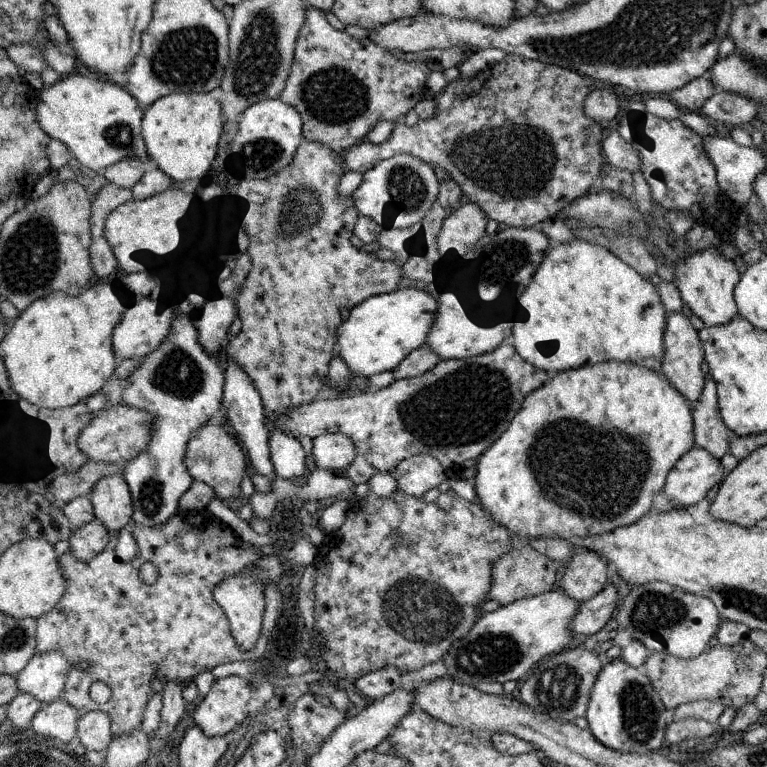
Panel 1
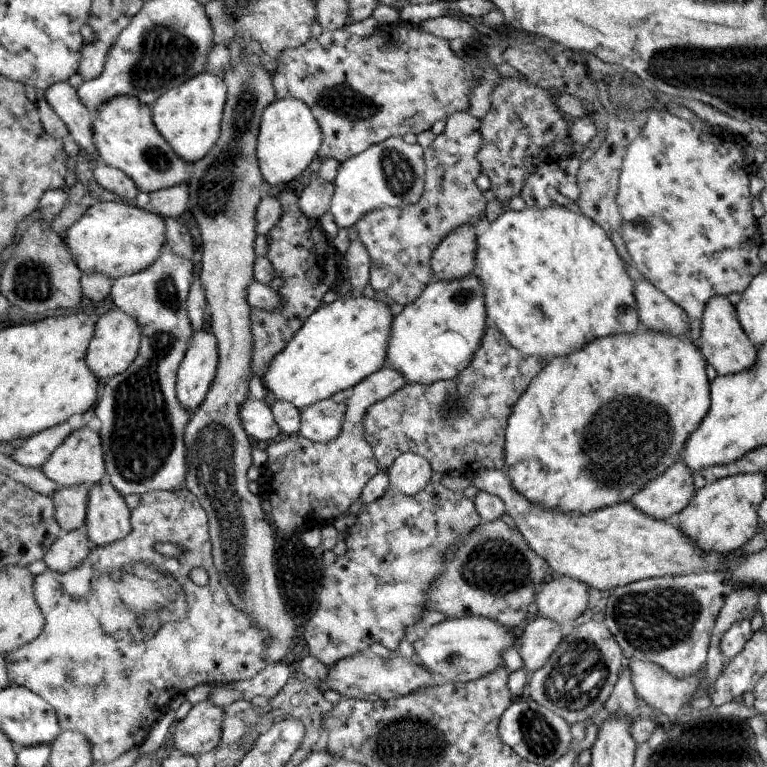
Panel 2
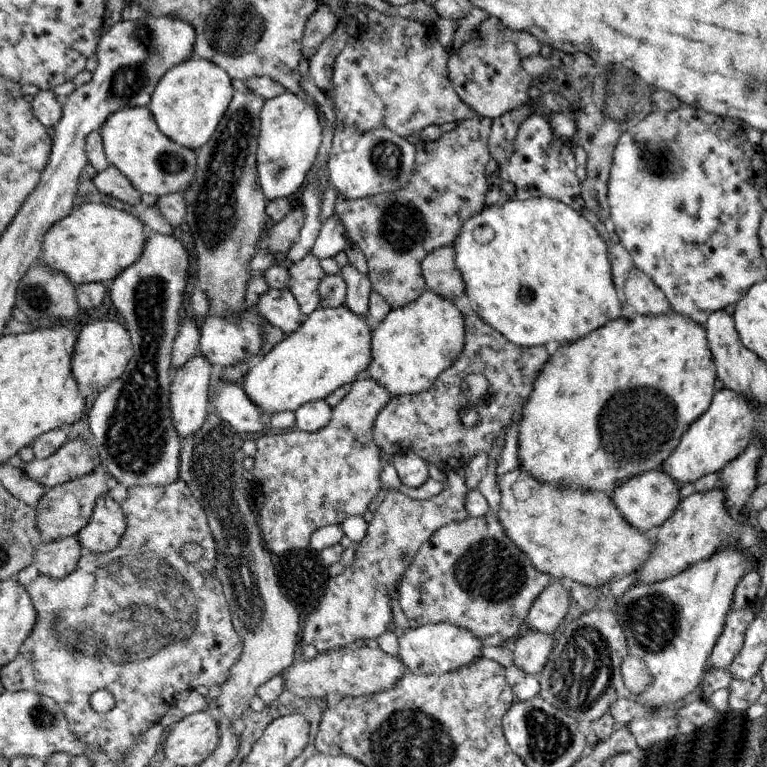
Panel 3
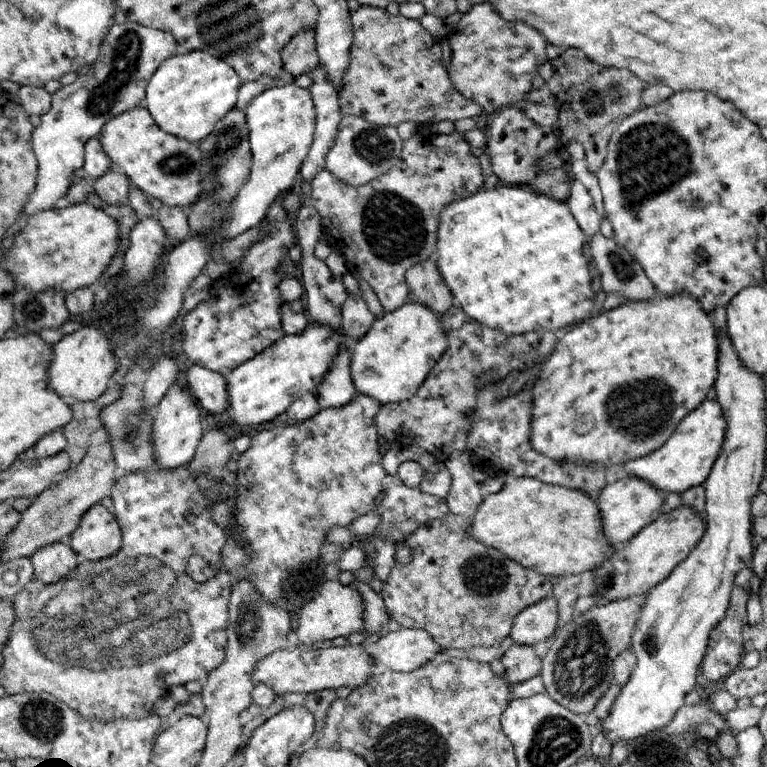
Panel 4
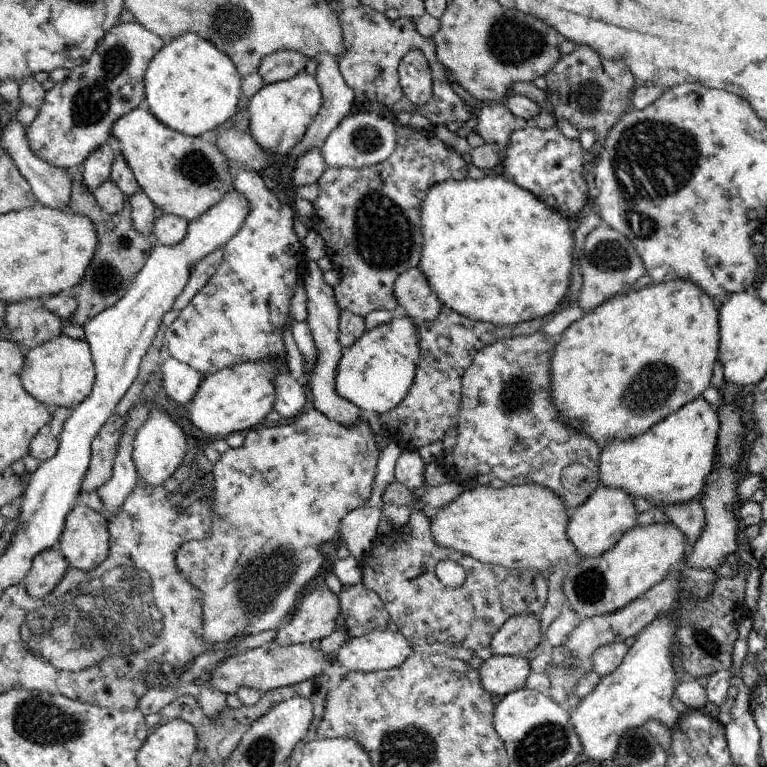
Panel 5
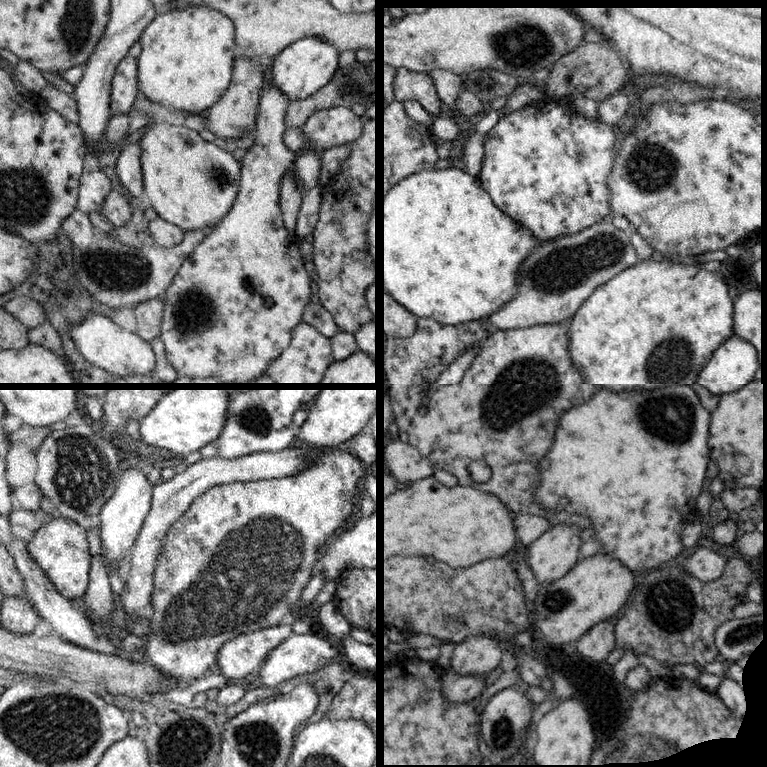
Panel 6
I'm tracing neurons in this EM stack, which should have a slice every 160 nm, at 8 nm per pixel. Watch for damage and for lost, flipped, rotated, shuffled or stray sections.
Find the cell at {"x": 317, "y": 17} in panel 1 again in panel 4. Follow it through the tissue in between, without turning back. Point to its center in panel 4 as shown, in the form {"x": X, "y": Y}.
{"x": 396, "y": 74}

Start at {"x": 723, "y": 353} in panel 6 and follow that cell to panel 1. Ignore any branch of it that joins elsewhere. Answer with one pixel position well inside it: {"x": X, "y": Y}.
{"x": 766, "y": 298}

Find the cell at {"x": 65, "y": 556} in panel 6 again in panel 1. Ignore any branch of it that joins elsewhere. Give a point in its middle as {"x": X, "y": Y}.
{"x": 111, "y": 503}

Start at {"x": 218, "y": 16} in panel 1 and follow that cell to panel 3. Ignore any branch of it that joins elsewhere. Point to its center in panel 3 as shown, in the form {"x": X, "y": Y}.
{"x": 133, "y": 56}

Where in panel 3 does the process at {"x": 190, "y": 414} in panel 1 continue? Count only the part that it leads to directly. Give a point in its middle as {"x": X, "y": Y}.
{"x": 132, "y": 422}

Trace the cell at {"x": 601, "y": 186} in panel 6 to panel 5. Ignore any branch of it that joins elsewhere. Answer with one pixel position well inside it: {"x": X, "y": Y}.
{"x": 548, "y": 164}

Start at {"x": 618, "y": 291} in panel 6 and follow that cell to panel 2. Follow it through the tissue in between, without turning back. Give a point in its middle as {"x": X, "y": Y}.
{"x": 596, "y": 428}

